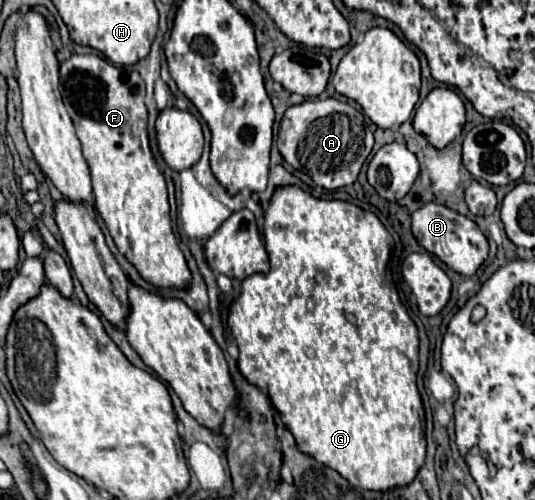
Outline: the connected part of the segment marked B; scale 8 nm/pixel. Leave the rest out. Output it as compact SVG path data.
M428 202L412 214L412 234L422 248L438 256L448 268L452 268L462 276L476 274L476 270L482 266L482 262L488 258L490 252L488 238L476 226L474 220L436 202Z

